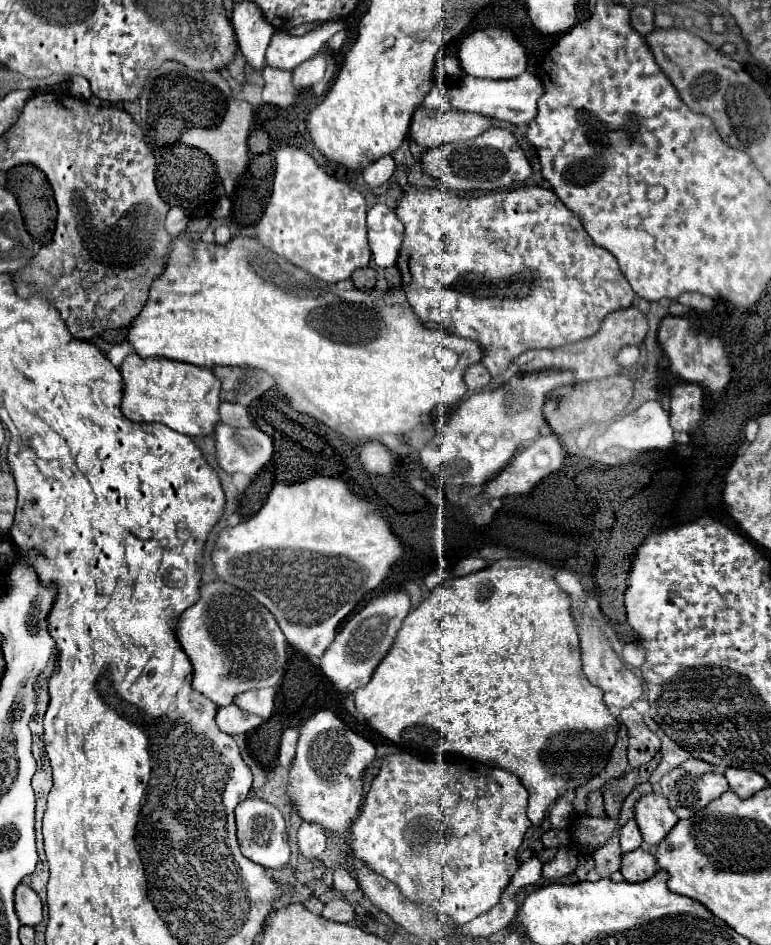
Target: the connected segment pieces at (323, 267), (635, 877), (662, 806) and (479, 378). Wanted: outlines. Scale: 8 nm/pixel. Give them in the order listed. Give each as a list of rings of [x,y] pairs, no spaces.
[[[284,146],[274,154],[276,170],[270,204],[256,228],[260,244],[324,282],[340,282],[370,262],[366,238],[366,200],[344,180],[326,174],[304,150]]]
[[[642,848],[622,856],[622,874],[628,882],[644,882],[652,878],[656,872],[658,872],[656,858]]]
[[[648,792],[638,798],[634,804],[634,818],[638,822],[638,828],[642,832],[644,842],[650,846],[656,846],[662,842],[662,838],[674,828],[678,818],[668,806],[668,800],[660,792]]]
[[[472,364],[466,372],[464,372],[464,382],[468,388],[472,390],[480,390],[490,382],[490,372],[482,366],[482,364]]]

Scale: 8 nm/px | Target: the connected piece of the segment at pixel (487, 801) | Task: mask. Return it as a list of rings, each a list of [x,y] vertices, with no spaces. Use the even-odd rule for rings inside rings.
[[[406,752],[390,754],[382,760],[362,814],[352,824],[352,850],[372,870],[392,880],[406,898],[420,906],[426,904],[432,912],[442,912],[462,926],[500,902],[500,892],[520,866],[516,854],[530,828],[526,808],[528,792],[512,772],[474,760],[451,763],[424,761]]]

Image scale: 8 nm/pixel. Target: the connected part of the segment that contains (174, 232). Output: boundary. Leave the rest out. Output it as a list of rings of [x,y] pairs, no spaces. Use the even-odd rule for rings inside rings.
[[[180,206],[170,208],[168,218],[166,218],[166,232],[168,232],[170,236],[178,236],[178,234],[186,228],[186,224],[188,224],[188,218],[186,218],[184,210],[182,210]]]

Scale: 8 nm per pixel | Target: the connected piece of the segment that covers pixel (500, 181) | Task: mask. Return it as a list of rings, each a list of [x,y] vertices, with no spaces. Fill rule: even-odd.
[[[492,126],[480,136],[466,142],[452,142],[432,150],[426,150],[422,156],[422,170],[442,182],[450,190],[502,190],[518,182],[526,182],[532,176],[532,166],[520,148],[514,134],[506,128]]]

